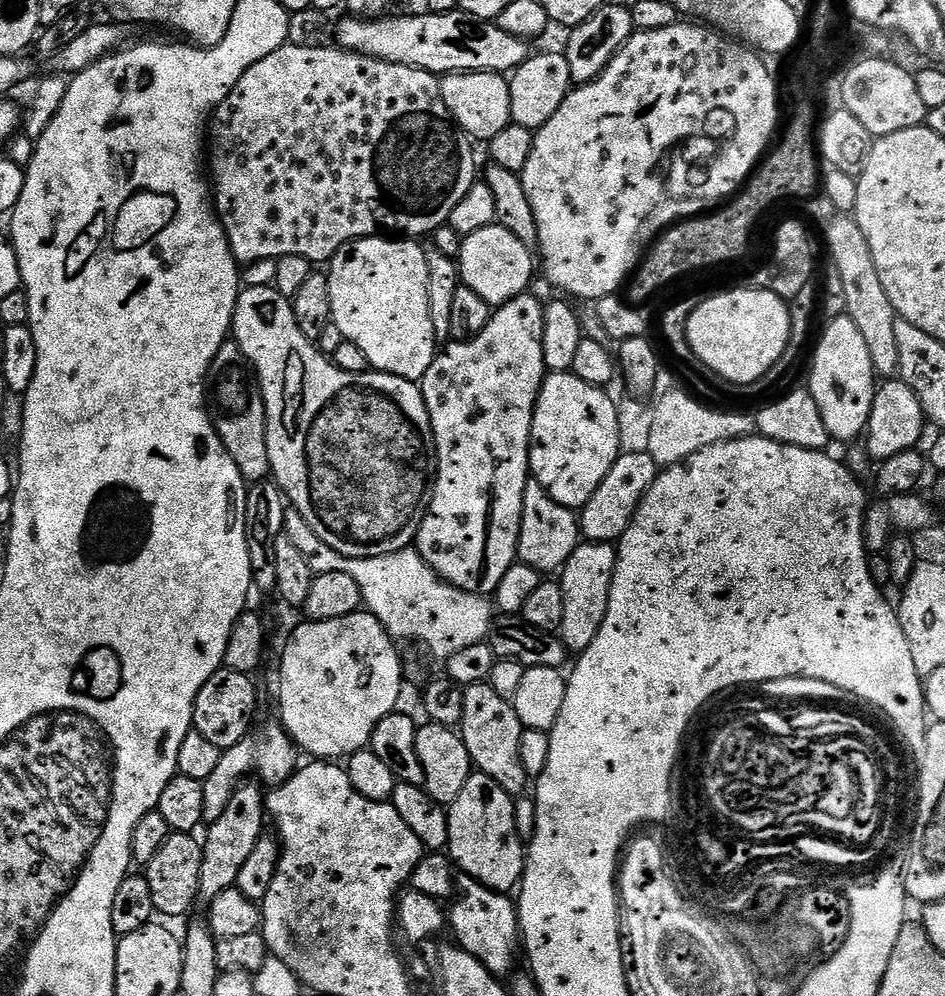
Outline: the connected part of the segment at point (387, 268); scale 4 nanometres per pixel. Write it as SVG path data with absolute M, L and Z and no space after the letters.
M383 235L353 240L332 257L326 275L330 286L331 323L338 326L341 337L358 346L375 371L419 382L434 362L438 338L434 334L434 322L430 322L426 251L416 244L419 243L412 238L385 238Z

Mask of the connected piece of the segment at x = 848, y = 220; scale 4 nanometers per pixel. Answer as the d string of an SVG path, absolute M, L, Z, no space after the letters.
M840 214L827 221L824 240L828 243L828 252L832 255L832 264L836 267L838 287L844 293L845 313L858 326L858 334L866 342L866 350L870 350L870 362L873 373L880 378L892 378L899 373L898 346L894 343L894 322L897 314L882 287L882 278L878 278L878 270L874 266L874 258L870 258L870 246L866 242L866 234L858 226L858 222L848 214Z

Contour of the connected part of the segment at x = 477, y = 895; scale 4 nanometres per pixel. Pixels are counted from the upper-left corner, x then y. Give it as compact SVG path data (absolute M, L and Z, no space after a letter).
M457 875L454 880L454 899L452 909L448 908L446 920L450 932L456 935L455 943L469 952L486 971L497 978L504 978L513 971L512 959L518 952L518 933L520 919L516 916L517 905L508 901L509 897L493 888L482 886L469 876Z

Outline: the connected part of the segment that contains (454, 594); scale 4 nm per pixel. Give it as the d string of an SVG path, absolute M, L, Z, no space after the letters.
M294 510L285 511L283 535L294 542L295 549L302 553L302 558L306 558L306 566L310 566L313 574L348 574L360 587L363 607L375 616L393 641L417 640L425 644L440 662L447 662L466 646L481 643L494 623L493 605L485 597L445 584L417 554L415 547L403 548L378 558L346 558L330 550L330 546L326 546L326 542L322 542L318 534L314 534L314 530L310 530L310 526Z

